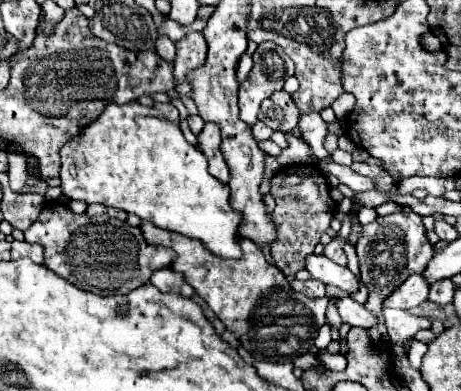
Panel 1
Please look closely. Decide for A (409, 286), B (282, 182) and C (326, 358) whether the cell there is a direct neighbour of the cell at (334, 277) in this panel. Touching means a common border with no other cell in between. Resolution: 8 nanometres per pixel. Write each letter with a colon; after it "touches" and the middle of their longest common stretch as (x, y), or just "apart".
A: apart
B: touches (305, 259)
C: apart

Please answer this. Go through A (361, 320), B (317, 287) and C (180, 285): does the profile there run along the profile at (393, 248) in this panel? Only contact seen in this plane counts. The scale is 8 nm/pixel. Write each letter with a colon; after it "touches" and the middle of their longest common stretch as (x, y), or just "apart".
A: touches (369, 310)
B: apart
C: apart

